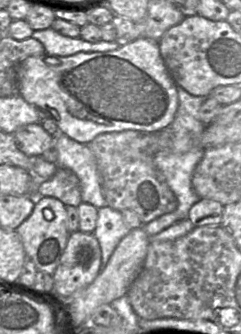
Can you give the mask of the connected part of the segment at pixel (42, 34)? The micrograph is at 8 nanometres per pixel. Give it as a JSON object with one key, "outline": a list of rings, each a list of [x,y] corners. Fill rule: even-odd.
{"outline":[[[51,27],[43,30],[34,30],[32,38],[41,42],[45,52],[50,56],[70,56],[78,52],[106,52],[119,47],[116,41],[100,40],[96,43],[87,42],[80,37],[71,38],[53,30]]]}

